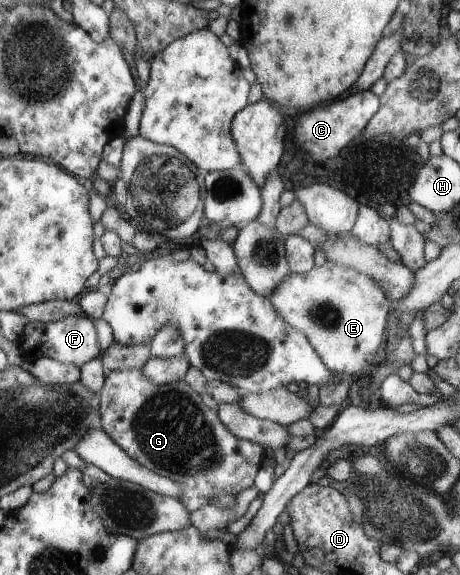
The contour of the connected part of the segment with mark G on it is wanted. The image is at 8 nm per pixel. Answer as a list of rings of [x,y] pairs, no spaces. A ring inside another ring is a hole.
[[[136,368],[108,374],[100,392],[103,431],[138,464],[177,482],[186,510],[212,505],[216,493],[237,495],[253,486],[264,446],[230,432],[186,381],[158,386]]]

